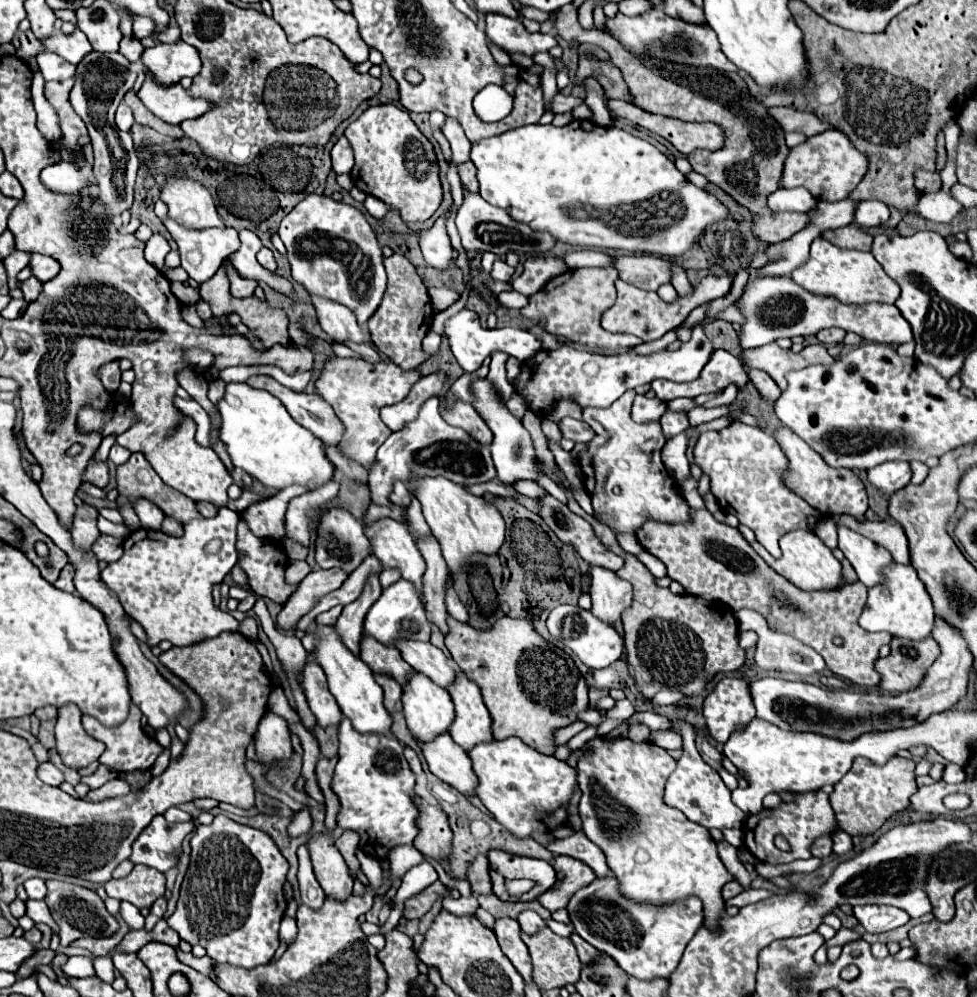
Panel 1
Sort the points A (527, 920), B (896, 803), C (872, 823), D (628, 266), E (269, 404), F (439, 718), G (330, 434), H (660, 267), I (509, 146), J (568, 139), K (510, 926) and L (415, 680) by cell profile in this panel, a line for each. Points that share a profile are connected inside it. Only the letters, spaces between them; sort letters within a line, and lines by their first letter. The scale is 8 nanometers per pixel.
A
B C
D H
E
F L
G
I J
K

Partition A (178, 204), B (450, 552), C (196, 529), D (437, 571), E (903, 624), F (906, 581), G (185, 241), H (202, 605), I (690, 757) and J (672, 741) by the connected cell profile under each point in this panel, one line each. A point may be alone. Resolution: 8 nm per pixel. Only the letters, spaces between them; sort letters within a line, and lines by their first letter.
A
B
C H
D
E F
G
I
J

